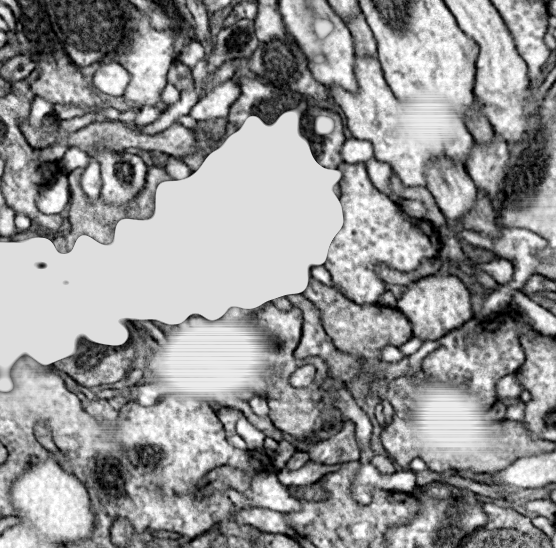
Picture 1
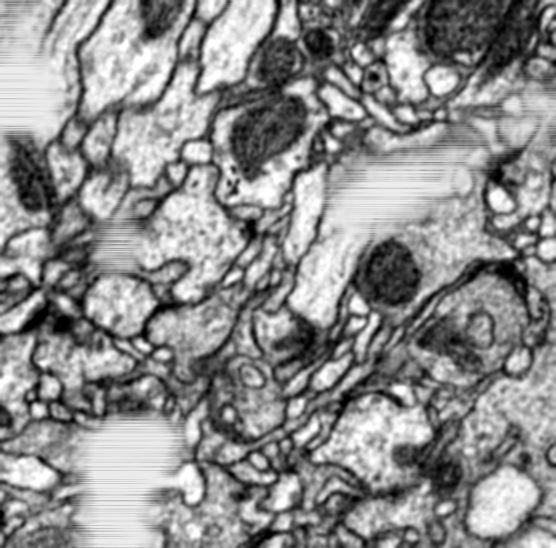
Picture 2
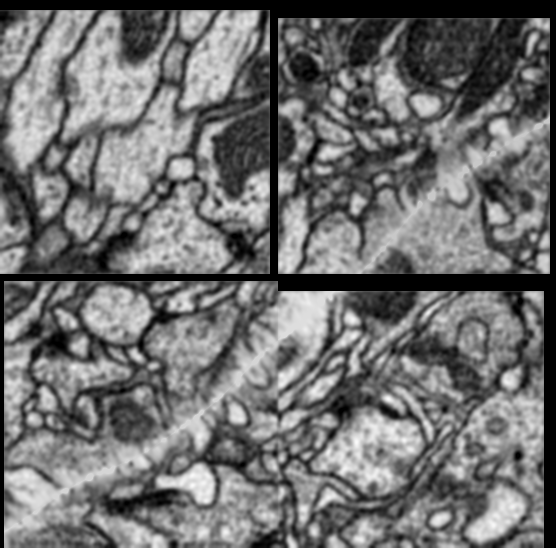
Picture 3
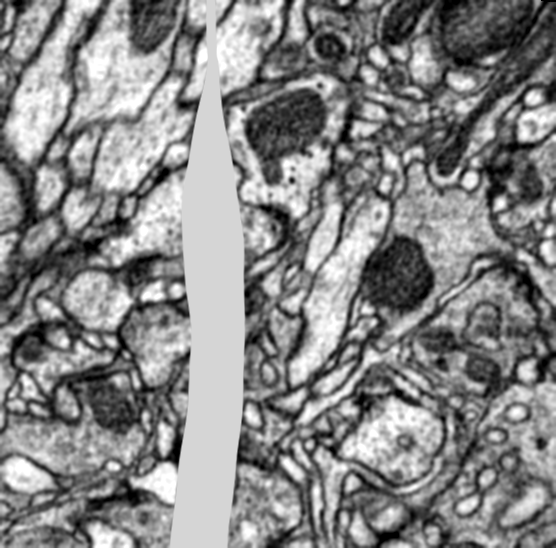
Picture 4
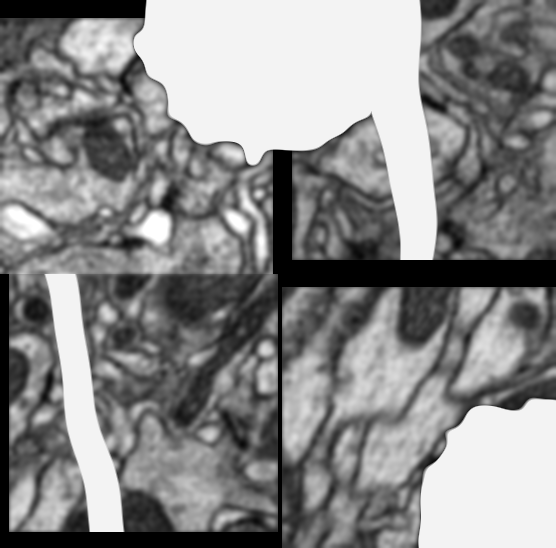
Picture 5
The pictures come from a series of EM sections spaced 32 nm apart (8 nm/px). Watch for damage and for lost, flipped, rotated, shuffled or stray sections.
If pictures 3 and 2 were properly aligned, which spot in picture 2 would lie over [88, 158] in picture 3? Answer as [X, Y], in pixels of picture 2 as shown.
[103, 143]

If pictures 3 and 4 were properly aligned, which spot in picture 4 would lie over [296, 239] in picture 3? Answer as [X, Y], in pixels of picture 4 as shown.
[333, 215]

